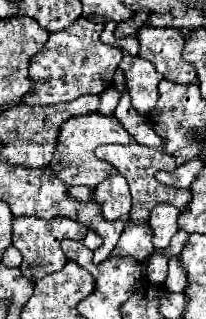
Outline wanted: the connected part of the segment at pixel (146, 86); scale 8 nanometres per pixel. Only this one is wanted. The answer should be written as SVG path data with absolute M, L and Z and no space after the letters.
M123 52L123 60L119 64L127 78L127 88L131 96L131 104L139 114L149 114L159 98L157 84L161 82L161 74L153 68L149 60L143 60L139 56L129 56Z

